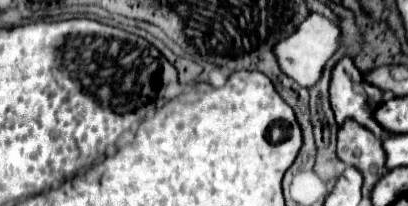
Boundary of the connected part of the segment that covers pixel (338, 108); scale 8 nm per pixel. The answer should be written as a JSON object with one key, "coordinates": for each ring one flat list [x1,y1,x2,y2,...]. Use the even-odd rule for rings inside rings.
{"coordinates":[[342,58,336,68,332,70,332,82,330,82,330,104,332,110,336,114,336,122,338,126,342,126,346,120,354,120,360,126,364,126,366,130,370,130,374,136,386,136,388,132,374,120,374,108,378,108,378,104,382,104,382,90,376,88,374,84,368,84,364,80,364,76,360,74,360,70,354,66,354,62,350,58]]}

